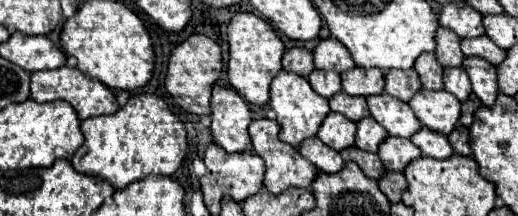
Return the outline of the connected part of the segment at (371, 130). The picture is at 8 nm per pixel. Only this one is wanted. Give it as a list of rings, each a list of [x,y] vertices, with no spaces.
[[[370,116],[362,118],[356,122],[356,148],[368,150],[368,152],[376,152],[378,144],[388,136],[388,132]]]

